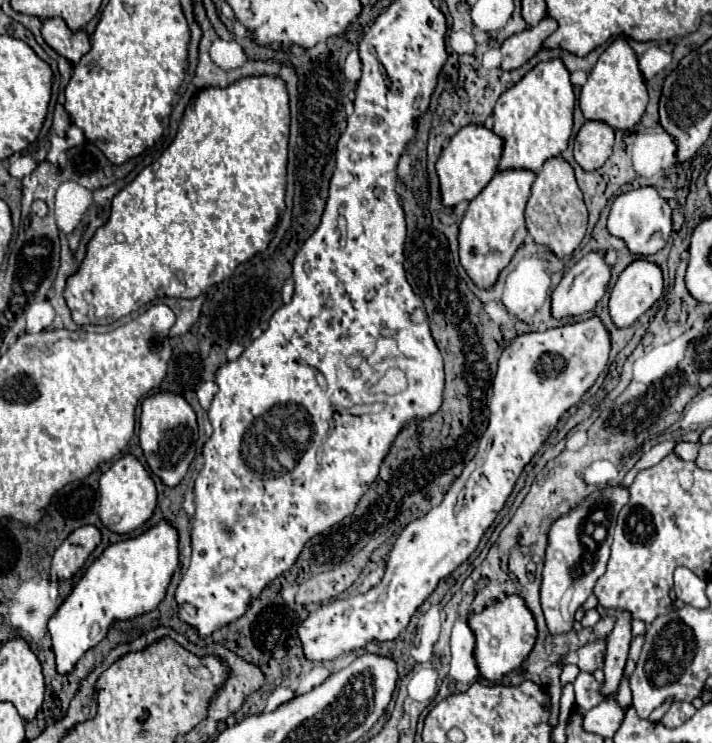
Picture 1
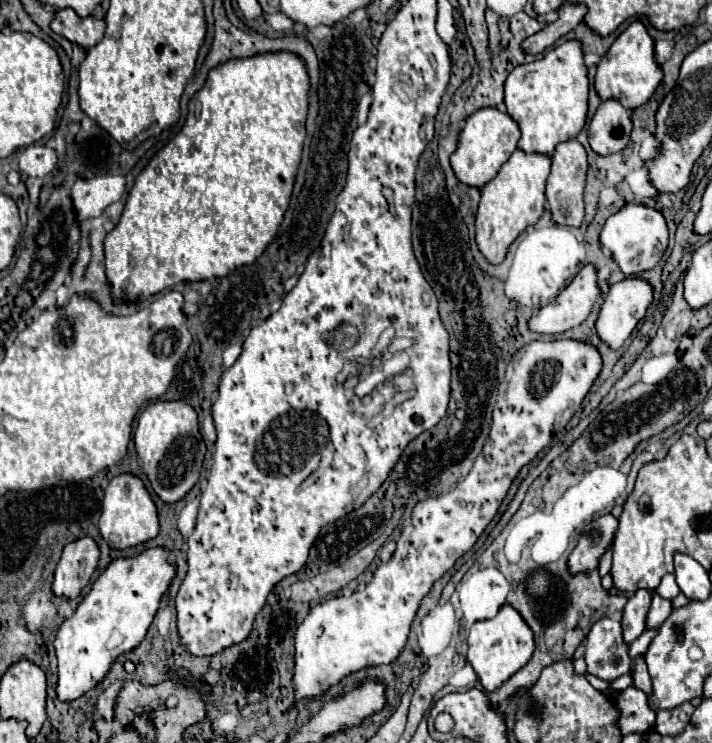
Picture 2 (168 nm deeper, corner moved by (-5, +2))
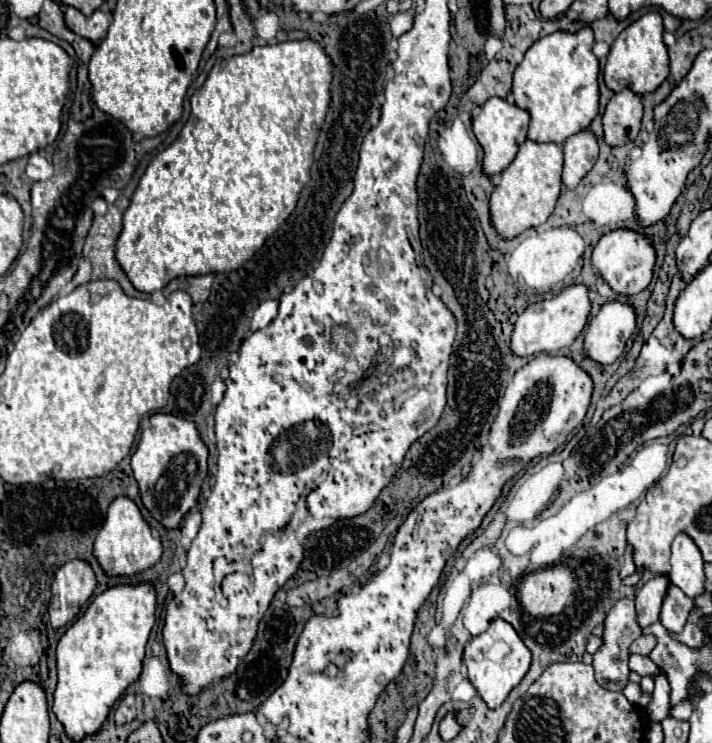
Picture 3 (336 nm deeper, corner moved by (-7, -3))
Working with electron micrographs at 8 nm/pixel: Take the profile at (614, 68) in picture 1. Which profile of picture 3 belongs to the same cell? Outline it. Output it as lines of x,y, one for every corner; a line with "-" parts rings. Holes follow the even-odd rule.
649,11
631,25
627,25
613,41
605,61
603,77
607,87
615,93
631,87
635,89
635,93
645,95
649,91
655,91
667,79
667,75
669,75
669,55
667,45
663,41
663,19
657,11

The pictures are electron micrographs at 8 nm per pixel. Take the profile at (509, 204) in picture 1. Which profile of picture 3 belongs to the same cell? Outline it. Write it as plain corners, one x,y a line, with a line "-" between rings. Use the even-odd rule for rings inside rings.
527,139
511,165
499,175
499,183
491,195
491,221
501,237
513,239
529,227
541,225
553,213
561,193
563,147
557,143
537,143

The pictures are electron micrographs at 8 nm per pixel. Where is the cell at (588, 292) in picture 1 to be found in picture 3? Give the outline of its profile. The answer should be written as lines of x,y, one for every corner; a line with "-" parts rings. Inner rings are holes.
571,285
551,299
541,299
529,305
515,321
515,329
511,333
511,353
515,357
531,357
537,353
551,355
563,347
569,347
583,331
589,309
591,303
585,285

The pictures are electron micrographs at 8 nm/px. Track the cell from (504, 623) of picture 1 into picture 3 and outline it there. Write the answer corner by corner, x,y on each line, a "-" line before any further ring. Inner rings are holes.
495,619
485,633
473,637
465,645
463,659
465,659
465,667
467,667
467,677
473,683
473,687
477,689
479,697
487,703
489,709
495,709
507,699
509,691
513,687
517,687
519,681
529,671
531,651
525,647
525,643
515,633
515,629
511,625
507,625
507,621

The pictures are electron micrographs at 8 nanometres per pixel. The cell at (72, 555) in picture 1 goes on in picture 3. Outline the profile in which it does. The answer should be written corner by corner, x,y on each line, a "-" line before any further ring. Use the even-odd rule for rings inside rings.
75,559
59,567
55,573
55,585
51,585
53,597
49,603
49,617
55,629
71,623
81,605
87,603
95,589
95,573
87,561

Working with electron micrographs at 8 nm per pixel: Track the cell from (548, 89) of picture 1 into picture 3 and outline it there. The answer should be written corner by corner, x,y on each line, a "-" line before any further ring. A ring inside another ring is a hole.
589,25
575,33
555,31
537,39
513,75
515,103
531,113
529,139
565,143
567,137
591,125
599,113
599,59
591,53
595,39

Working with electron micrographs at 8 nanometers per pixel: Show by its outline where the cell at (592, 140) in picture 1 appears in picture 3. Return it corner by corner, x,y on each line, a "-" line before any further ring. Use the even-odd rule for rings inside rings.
631,89
615,93
603,113
605,141
609,145
625,145
635,141
643,117
643,101

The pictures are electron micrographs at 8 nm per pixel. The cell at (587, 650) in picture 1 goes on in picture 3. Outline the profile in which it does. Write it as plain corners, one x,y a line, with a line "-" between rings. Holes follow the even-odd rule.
623,597
619,599
607,619
605,619
605,635
603,635
603,645
601,649
593,655
593,667
595,667
595,679
597,683
607,689
607,691
623,691
623,687
629,681
629,645
641,635
641,627
637,623
637,613
635,613
635,599
633,597

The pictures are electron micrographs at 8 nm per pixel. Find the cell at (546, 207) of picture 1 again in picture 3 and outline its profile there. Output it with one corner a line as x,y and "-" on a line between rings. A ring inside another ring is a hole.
581,129
563,143
565,167
563,167
563,185
575,189
587,171
595,165
599,155
599,143
591,129

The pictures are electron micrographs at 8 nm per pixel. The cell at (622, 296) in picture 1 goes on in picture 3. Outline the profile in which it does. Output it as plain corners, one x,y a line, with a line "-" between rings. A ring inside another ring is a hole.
605,303
601,307
601,311
595,315
595,319
591,319
587,333
585,333
585,355
601,365
611,365
617,361
617,357
625,351
625,343
627,339
633,335
635,331
635,311
625,305
625,303

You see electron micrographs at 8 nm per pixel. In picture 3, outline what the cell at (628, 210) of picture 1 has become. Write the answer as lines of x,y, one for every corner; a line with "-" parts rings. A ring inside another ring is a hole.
617,229
599,239
599,243
593,249
591,263
597,269
599,277
619,295
637,295
643,291
651,277
653,277
653,265
655,265
655,251
651,247
651,241
639,233
639,231
627,231

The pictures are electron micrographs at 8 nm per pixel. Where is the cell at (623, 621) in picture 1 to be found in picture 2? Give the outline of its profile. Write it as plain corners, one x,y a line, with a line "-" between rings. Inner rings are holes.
635,592
621,616
621,626
623,626
623,640
625,644
631,644
635,638
641,636
641,632
645,630
645,616
651,604
651,592

